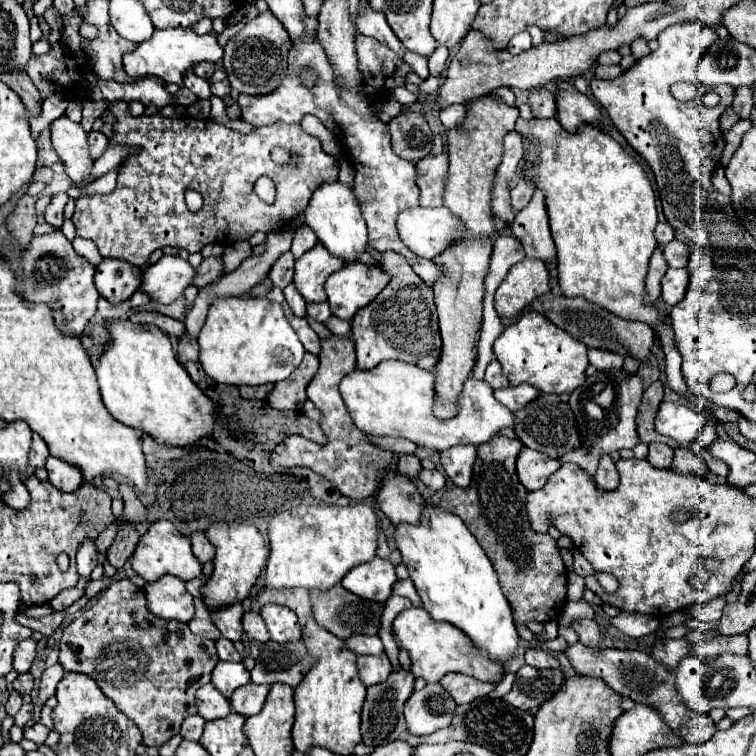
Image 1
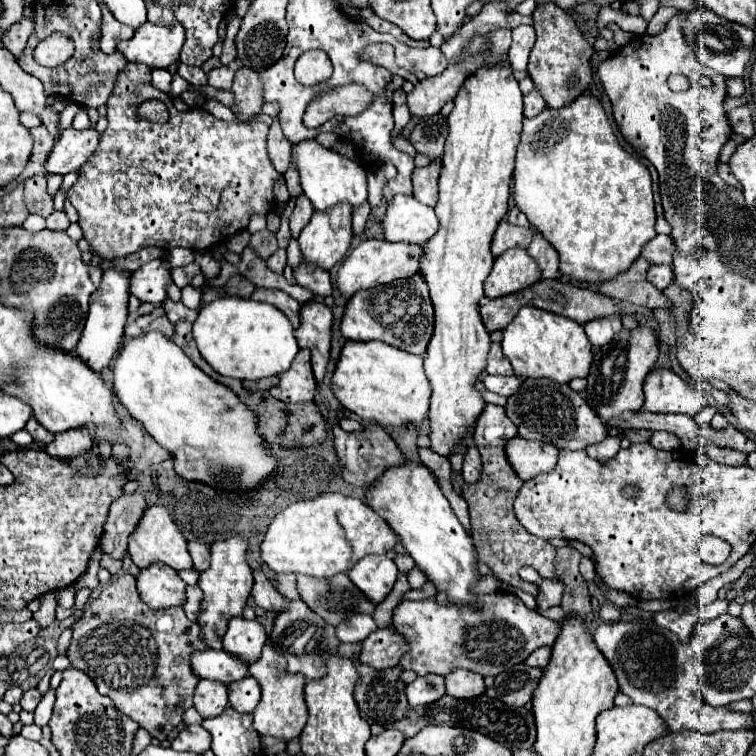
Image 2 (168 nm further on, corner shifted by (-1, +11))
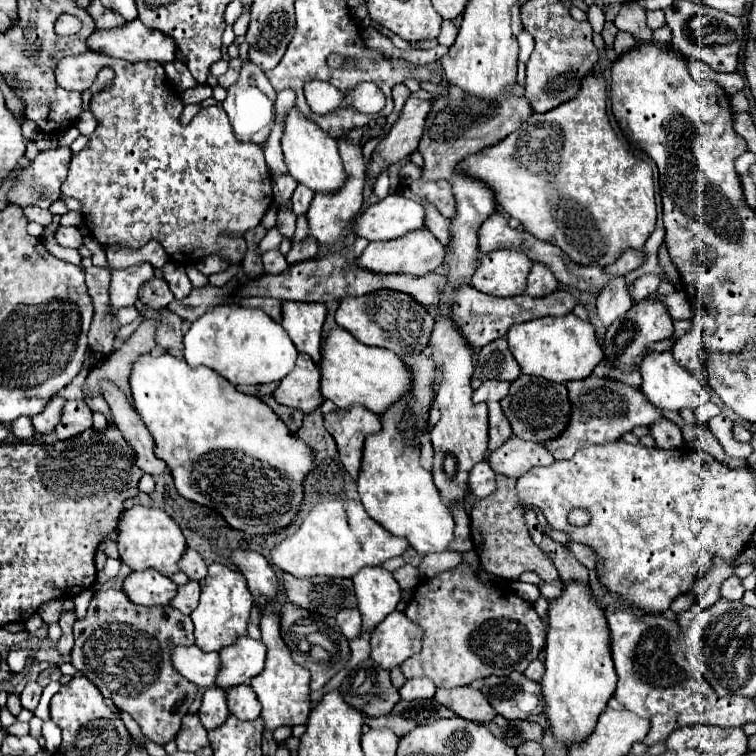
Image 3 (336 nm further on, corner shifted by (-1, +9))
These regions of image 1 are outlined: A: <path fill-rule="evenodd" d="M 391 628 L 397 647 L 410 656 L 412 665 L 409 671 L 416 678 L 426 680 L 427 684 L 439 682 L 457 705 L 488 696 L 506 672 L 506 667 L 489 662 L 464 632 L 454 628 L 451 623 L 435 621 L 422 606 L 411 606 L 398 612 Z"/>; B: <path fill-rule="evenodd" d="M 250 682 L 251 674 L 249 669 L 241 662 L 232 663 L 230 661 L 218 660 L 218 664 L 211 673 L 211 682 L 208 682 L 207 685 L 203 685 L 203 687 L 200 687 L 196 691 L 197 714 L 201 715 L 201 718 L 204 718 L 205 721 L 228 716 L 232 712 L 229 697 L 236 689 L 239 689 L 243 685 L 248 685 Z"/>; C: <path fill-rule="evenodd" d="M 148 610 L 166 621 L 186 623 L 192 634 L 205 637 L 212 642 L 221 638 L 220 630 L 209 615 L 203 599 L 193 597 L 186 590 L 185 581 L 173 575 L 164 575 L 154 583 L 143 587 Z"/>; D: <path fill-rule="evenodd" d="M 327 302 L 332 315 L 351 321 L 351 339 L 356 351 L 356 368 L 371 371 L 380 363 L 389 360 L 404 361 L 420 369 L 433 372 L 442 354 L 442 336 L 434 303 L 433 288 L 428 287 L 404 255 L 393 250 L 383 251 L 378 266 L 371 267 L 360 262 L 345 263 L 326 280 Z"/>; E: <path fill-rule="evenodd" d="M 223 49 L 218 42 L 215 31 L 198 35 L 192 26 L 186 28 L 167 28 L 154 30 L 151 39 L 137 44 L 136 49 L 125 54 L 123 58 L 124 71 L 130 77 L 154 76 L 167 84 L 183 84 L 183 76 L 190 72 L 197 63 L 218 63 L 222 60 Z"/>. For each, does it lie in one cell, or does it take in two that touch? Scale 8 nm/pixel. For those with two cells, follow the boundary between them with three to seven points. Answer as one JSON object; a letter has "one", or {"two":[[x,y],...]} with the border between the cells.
{"A":{"two":[[439,681],[446,673],[454,671],[469,674],[480,680],[496,682]]},"B":{"two":[[211,681],[219,690],[228,699]]},"C":{"two":[[195,598],[194,613],[188,623]]},"D":{"two":[[379,265],[388,276],[388,281],[351,321]]},"E":"one"}

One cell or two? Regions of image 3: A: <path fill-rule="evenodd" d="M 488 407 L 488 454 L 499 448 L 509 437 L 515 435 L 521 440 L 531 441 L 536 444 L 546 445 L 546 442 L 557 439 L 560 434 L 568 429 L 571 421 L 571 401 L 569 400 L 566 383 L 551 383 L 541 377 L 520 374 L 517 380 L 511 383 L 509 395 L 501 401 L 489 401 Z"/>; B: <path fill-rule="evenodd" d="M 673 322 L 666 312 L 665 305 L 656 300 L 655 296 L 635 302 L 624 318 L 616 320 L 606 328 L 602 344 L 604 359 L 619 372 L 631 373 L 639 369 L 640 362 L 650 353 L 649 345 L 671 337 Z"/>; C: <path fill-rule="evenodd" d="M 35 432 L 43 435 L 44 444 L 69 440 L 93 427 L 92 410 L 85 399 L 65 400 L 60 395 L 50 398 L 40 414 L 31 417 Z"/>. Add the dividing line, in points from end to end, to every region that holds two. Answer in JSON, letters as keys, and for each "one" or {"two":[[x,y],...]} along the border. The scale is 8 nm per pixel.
{"A":{"two":[[500,401],[499,405],[514,434]]},"B":"one","C":{"two":[[66,401],[62,405],[59,421],[49,433],[43,435]]}}

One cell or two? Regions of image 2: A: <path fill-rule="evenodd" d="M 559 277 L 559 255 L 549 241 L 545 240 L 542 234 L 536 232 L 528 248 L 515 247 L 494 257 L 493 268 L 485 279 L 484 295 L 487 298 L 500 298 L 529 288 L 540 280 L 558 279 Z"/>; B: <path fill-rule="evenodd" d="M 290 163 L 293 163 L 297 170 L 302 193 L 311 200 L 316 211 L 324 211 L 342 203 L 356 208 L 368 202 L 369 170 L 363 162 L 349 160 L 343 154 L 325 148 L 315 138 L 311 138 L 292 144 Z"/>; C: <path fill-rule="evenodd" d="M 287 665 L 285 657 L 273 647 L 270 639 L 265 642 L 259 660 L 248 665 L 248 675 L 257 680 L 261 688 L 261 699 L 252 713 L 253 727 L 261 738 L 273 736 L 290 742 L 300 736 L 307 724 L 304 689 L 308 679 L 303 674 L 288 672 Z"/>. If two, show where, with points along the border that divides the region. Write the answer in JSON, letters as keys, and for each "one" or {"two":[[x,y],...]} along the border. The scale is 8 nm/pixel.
{"A":{"two":[[526,249],[525,251],[540,271],[540,279]]},"B":"one","C":"one"}

